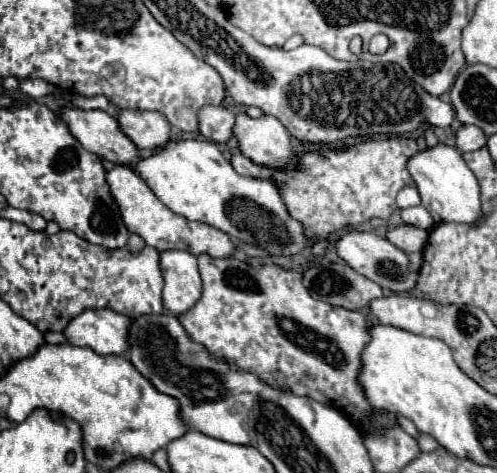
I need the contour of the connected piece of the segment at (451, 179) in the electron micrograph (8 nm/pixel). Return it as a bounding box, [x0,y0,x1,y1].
[406,143,480,223]

